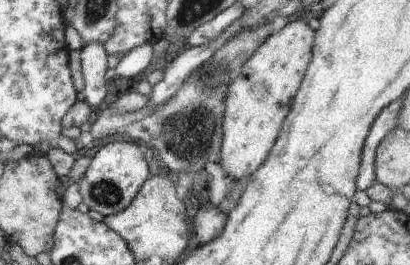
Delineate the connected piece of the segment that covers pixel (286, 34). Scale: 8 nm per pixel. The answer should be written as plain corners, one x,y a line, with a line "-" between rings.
300,20
288,23
282,30
272,33
251,54
251,57
239,68
236,78
228,84
223,114
223,137
219,150
219,165
227,177
234,181
245,182
266,160
270,148
274,146
282,120
288,116
292,100
300,88
300,82
306,74
315,31

